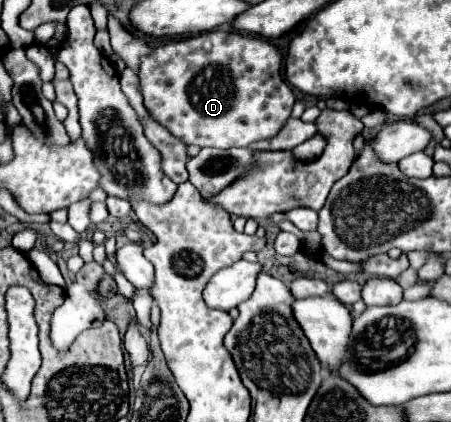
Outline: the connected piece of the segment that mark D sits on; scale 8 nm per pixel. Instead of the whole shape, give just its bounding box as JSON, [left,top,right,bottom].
[140,30,296,148]

